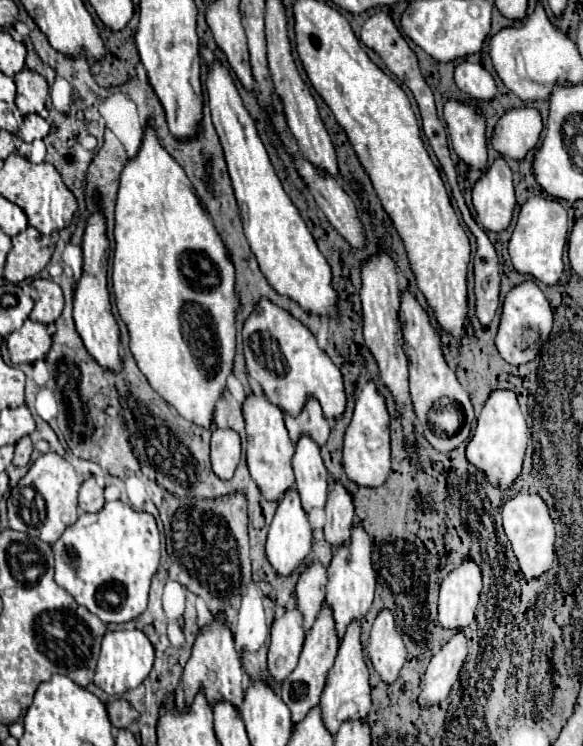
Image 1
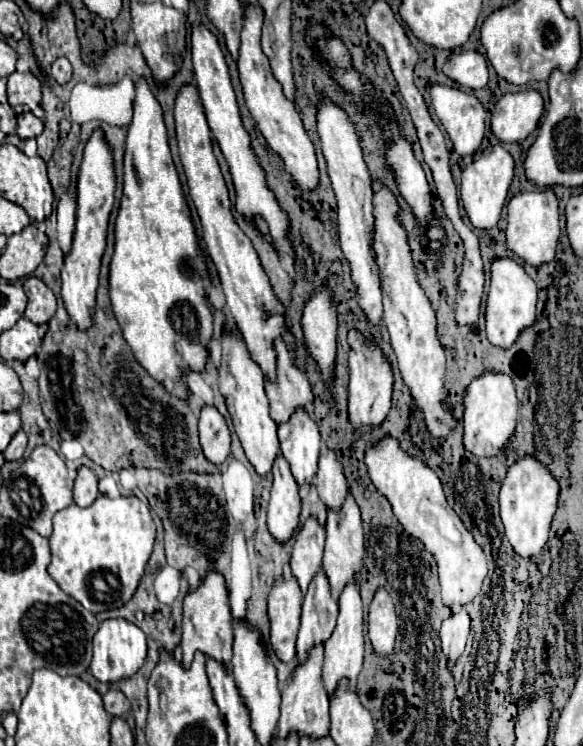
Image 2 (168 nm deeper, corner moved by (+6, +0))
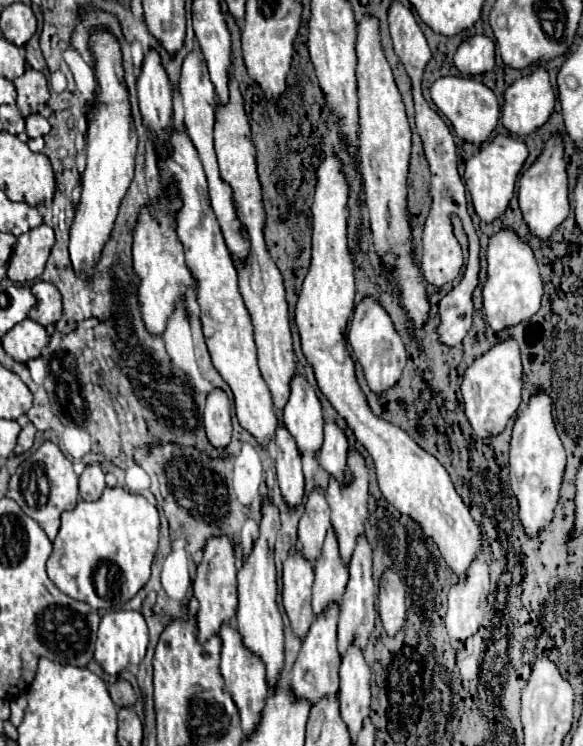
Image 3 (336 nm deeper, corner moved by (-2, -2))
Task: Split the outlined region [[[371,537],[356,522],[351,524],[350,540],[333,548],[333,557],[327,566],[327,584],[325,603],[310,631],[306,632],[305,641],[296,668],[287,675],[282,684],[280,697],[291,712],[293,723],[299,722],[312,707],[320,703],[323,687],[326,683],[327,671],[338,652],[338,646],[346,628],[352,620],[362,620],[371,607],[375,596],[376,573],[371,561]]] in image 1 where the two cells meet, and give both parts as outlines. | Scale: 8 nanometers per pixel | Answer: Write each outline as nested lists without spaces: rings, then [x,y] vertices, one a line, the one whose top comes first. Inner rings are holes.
[[[356,522],[351,524],[350,540],[344,541],[337,548],[333,548],[333,557],[327,566],[325,603],[331,607],[339,640],[342,640],[349,623],[352,620],[362,620],[373,602],[376,573],[371,561],[371,552],[371,537],[366,534],[361,524]]]
[[[327,603],[322,604],[322,608],[310,631],[306,632],[305,641],[296,668],[291,675],[287,675],[282,684],[280,697],[291,712],[293,723],[299,722],[306,716],[312,707],[320,703],[323,687],[326,683],[327,671],[330,671],[331,664],[338,652],[340,640],[336,631],[336,622],[332,614],[331,607]]]

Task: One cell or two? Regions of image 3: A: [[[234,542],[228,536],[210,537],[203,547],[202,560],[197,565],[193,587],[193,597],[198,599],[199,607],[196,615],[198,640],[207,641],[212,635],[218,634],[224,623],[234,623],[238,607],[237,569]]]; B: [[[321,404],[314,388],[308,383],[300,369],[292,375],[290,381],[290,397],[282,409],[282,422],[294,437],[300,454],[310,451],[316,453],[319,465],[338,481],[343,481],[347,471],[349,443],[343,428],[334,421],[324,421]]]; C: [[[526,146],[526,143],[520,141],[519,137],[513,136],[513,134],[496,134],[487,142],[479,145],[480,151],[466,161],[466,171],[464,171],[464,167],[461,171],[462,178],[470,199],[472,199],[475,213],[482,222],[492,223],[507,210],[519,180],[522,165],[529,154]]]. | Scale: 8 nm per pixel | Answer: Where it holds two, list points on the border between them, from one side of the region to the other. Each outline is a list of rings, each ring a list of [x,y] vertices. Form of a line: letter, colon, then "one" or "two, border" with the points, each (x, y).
A: one
B: two, border (325, 421), (322, 428), (321, 446), (316, 453)
C: one

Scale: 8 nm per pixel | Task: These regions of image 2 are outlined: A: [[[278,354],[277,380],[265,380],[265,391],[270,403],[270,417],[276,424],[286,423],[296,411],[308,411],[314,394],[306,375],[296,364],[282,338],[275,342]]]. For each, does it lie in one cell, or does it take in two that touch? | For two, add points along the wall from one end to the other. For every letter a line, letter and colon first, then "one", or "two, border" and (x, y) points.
A: one

